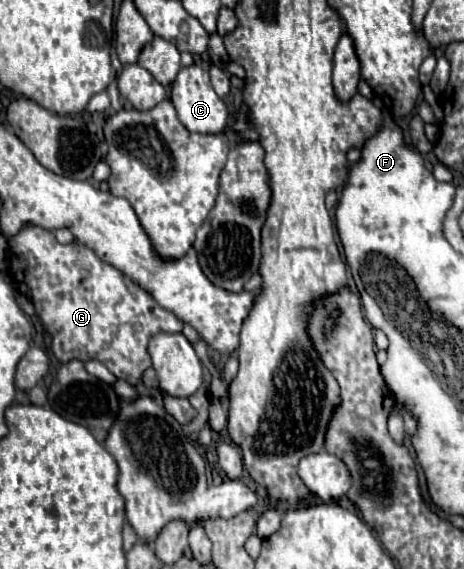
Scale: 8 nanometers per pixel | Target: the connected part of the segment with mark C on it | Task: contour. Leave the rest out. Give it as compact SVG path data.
M199 65L183 67L173 83L171 89L171 103L175 105L179 121L193 133L211 133L211 135L221 135L229 129L229 111L223 99L217 97L213 91L213 85L209 81L209 73L201 69Z

